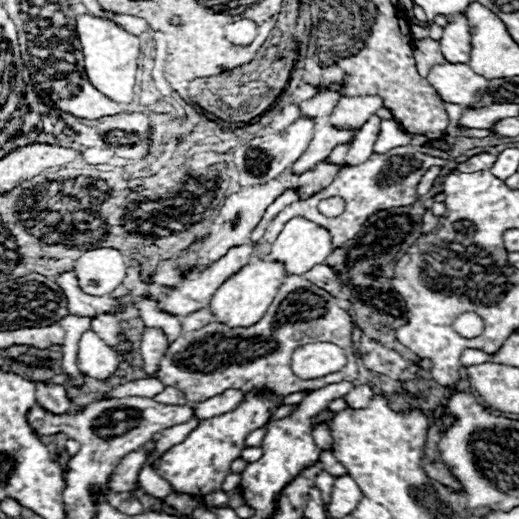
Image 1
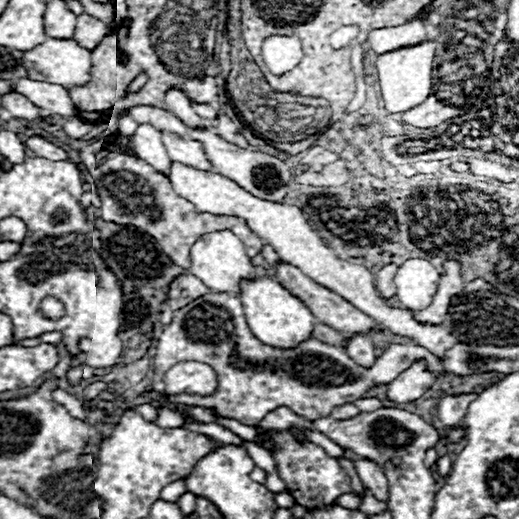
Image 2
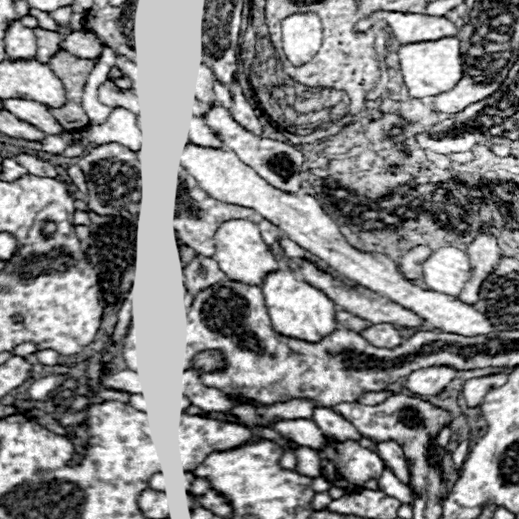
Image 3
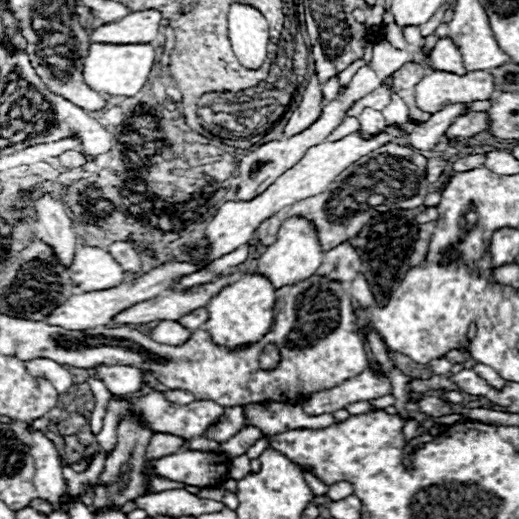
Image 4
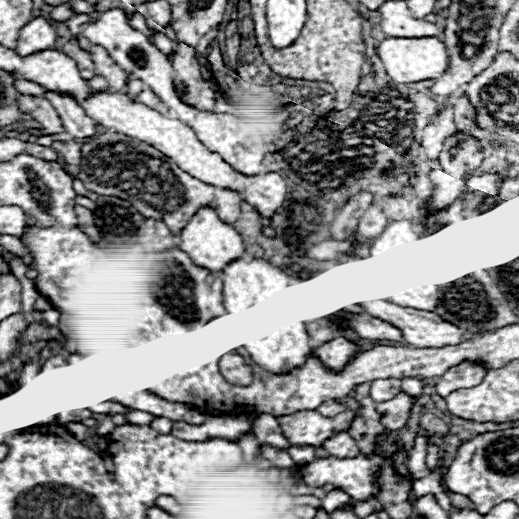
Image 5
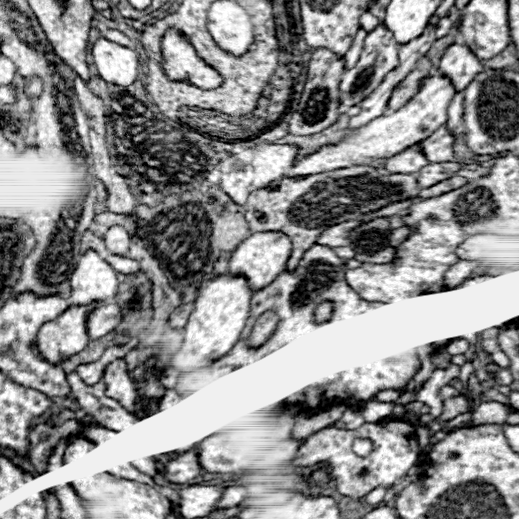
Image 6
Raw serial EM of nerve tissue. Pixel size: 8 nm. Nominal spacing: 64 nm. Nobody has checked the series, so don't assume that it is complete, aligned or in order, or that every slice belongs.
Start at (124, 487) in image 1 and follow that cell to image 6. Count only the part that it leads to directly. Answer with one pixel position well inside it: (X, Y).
(179, 471)

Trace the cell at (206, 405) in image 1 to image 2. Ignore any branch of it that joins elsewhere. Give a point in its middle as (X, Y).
(284, 418)

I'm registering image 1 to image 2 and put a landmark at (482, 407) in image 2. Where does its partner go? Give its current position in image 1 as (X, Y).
(24, 391)

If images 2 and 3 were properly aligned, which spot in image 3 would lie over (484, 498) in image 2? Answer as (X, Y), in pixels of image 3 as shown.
(496, 485)

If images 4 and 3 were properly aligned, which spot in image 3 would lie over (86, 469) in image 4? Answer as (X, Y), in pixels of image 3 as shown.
(445, 473)

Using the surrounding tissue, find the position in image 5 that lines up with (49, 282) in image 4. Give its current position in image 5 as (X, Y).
(456, 301)

